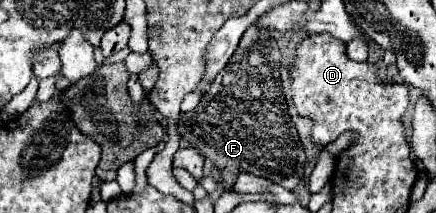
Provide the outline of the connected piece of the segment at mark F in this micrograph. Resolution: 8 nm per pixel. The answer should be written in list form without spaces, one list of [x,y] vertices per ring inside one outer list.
[[[253,23],[243,33],[239,47],[231,55],[229,63],[215,77],[211,91],[207,91],[201,97],[201,103],[197,105],[197,109],[189,113],[179,113],[177,133],[215,165],[215,169],[221,173],[219,185],[223,191],[229,191],[233,187],[241,171],[249,171],[253,175],[273,179],[275,183],[279,183],[289,191],[295,191],[303,183],[303,167],[307,161],[307,153],[297,137],[297,129],[289,115],[287,99],[283,95],[283,85],[279,75],[281,75],[281,51],[277,43],[271,37],[271,31],[259,31],[259,27],[255,27]]]

